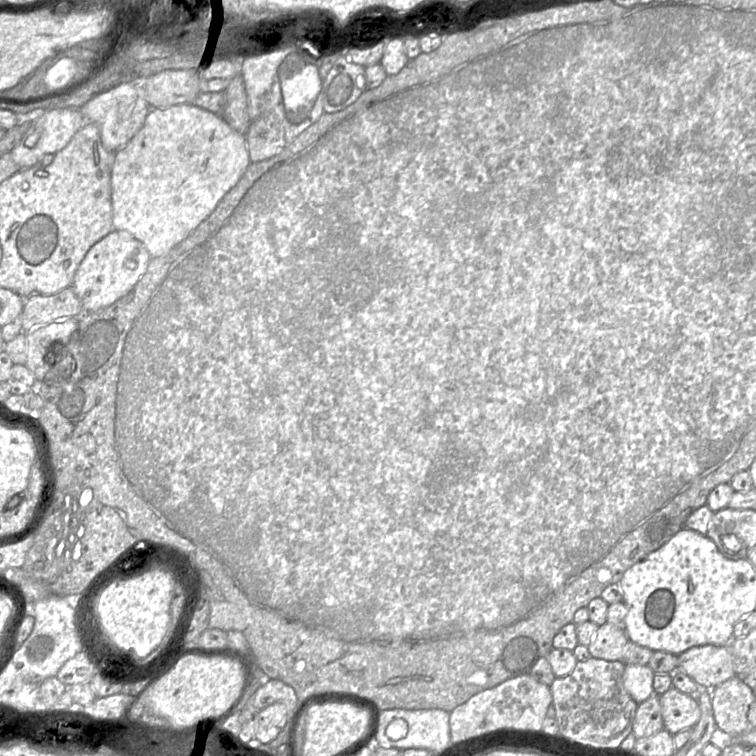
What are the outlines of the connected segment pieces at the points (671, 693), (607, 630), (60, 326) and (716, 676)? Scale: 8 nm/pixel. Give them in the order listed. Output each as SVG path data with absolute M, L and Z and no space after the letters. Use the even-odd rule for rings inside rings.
M674 687L659 696L664 729L675 735L692 729L700 719L696 696L688 696Z
M606 622L599 626L588 645L591 657L606 661L621 661L629 638L624 628Z
M78 318L58 320L39 325L29 332L22 332L26 338L26 368L35 377L37 383L42 381L55 362L55 354L48 351L55 344L65 346L78 327Z
M730 644L694 646L678 656L678 669L687 674L701 690L712 690L735 676Z

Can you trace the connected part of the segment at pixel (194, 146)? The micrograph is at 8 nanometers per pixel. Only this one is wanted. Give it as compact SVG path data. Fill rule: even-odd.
M177 104L167 108L151 108L143 127L123 148L115 152L115 161L111 172L114 230L130 233L143 243L152 258L164 256L186 239L214 211L224 195L236 185L250 163L245 135L231 128L221 114L215 114L194 104Z

